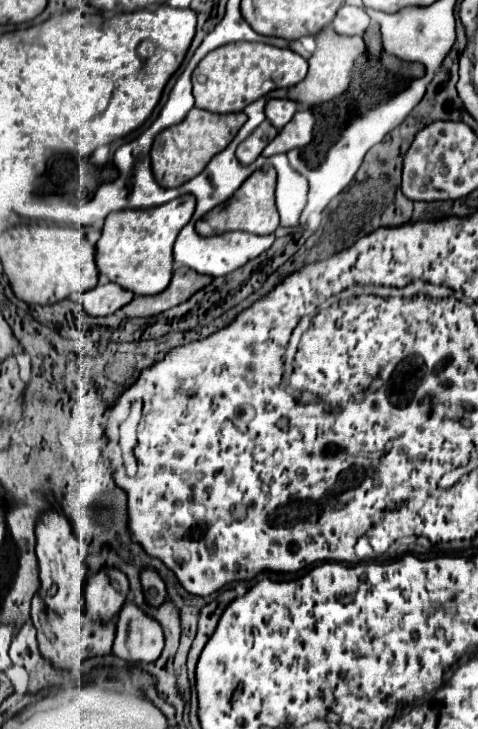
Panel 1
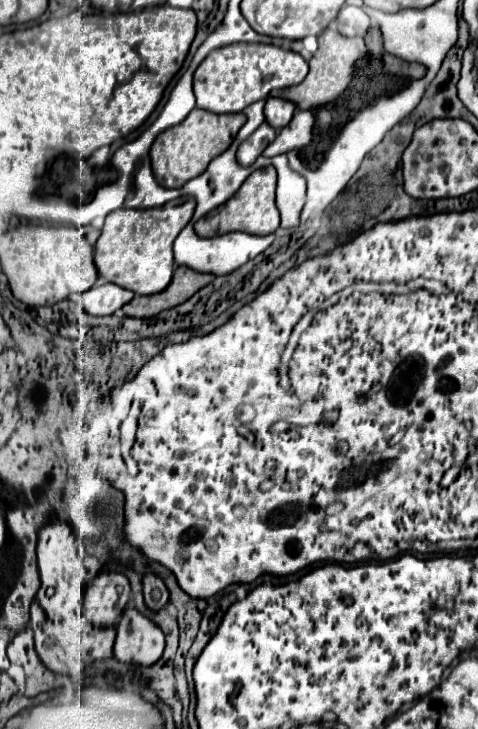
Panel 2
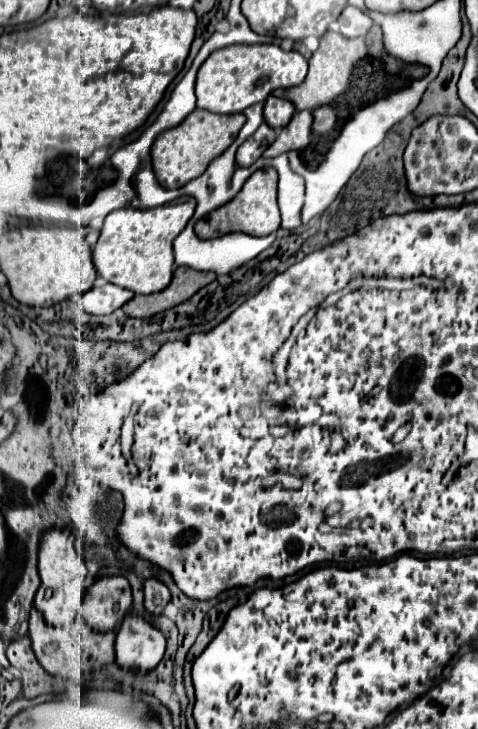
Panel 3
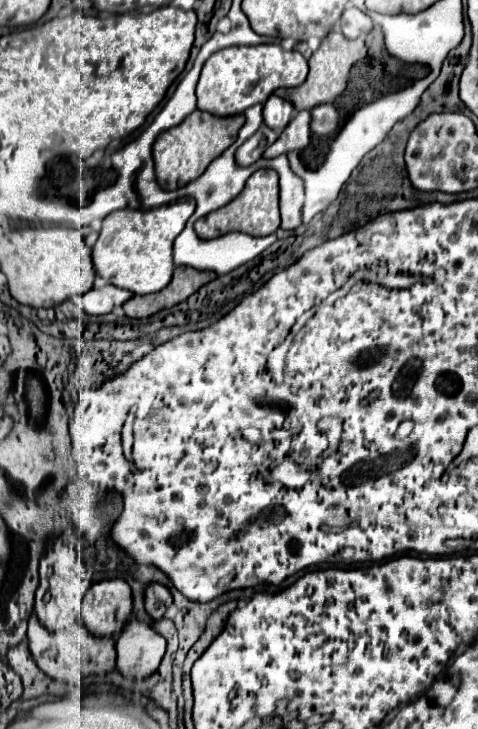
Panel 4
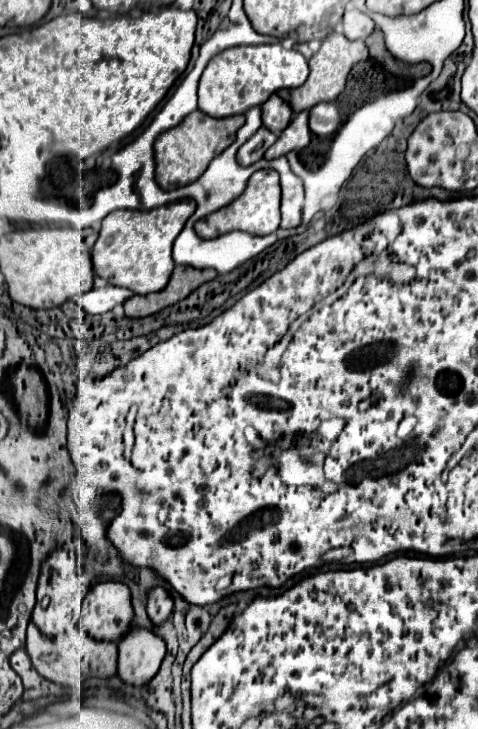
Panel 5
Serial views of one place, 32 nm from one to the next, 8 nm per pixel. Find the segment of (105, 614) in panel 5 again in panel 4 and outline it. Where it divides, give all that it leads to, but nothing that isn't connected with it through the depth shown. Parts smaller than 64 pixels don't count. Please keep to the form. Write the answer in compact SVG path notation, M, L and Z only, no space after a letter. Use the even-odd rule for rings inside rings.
M102 580L86 592L82 602L82 624L94 636L118 636L132 616L130 586L120 580Z

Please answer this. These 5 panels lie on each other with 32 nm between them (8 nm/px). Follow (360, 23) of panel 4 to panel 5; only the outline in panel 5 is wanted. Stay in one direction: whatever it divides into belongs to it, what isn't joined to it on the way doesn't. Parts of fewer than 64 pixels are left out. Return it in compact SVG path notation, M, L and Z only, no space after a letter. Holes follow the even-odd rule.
M348 8L346 14L342 16L342 20L338 22L338 26L334 28L334 32L344 34L348 40L352 40L352 42L364 40L364 44L366 44L367 36L372 34L372 30L374 30L372 18L360 10L354 10L354 8Z

